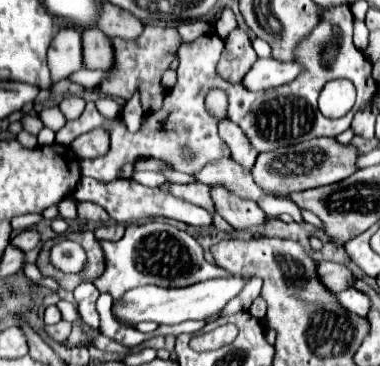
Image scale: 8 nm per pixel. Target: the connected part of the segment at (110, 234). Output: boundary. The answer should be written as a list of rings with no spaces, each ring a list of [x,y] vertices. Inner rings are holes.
[[[105,224],[105,226],[99,226],[95,228],[95,236],[99,240],[119,240],[123,236],[123,230],[125,226],[123,224]]]

